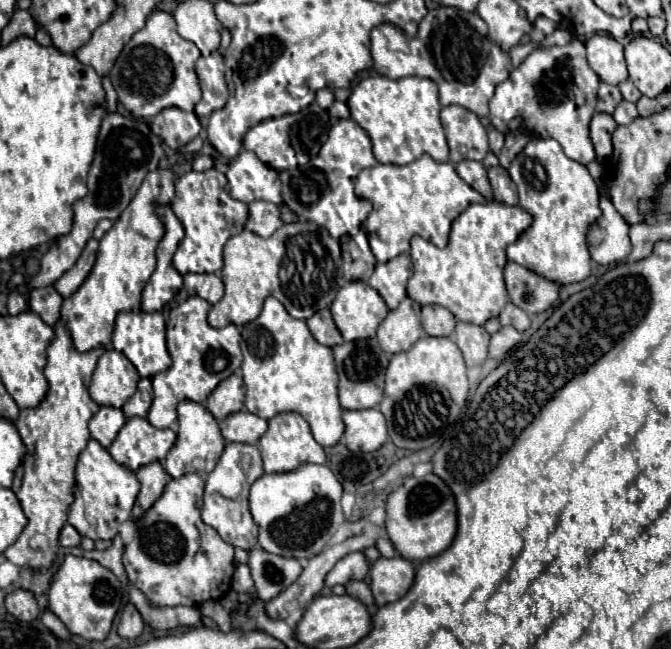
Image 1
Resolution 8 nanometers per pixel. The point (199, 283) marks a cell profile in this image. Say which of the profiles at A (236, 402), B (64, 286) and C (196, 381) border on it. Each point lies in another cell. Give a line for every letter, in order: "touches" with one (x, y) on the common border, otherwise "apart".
A: apart
B: apart
C: touches (202, 298)

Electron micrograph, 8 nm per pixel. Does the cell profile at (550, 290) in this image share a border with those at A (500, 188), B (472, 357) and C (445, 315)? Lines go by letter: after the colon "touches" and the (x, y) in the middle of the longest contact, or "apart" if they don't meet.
A: apart
B: apart
C: apart

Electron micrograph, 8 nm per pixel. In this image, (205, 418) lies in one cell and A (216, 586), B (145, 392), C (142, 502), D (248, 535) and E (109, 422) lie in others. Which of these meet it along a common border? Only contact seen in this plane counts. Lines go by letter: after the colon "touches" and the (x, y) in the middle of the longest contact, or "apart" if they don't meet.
A: touches (187, 472)
B: apart
C: touches (166, 470)
D: touches (217, 460)
E: apart

